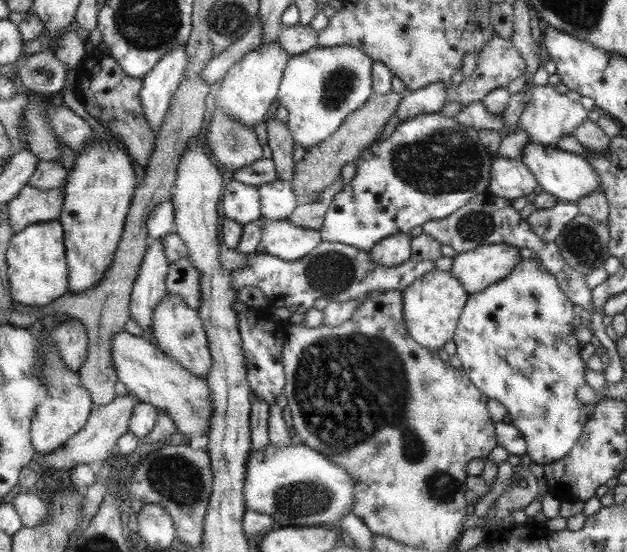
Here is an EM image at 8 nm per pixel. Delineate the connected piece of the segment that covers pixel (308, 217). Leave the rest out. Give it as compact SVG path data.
M339 177L331 186L317 194L313 203L301 202L295 212L289 216L289 222L295 226L309 230L321 231L325 222L328 208L332 205L335 195L342 189L342 178Z

